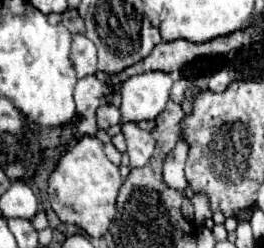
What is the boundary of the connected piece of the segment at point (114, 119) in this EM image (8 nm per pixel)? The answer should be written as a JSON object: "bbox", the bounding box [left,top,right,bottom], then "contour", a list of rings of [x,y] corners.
{"bbox":[95,103,121,129],"contour":[[[111,103],[101,105],[95,115],[97,115],[97,127],[99,127],[99,129],[107,129],[107,127],[111,127],[111,125],[119,125],[119,123],[121,123],[121,113],[119,113],[119,109],[113,107]]]}

